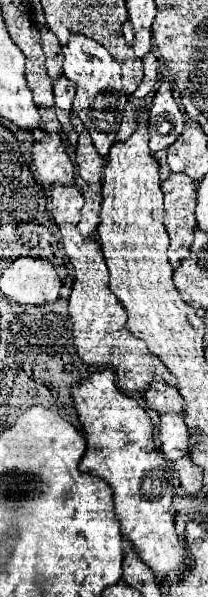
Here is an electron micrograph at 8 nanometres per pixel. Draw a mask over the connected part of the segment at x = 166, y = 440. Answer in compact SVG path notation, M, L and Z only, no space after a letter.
M161 415L159 417L159 451L163 459L177 461L187 455L187 425L183 415Z

